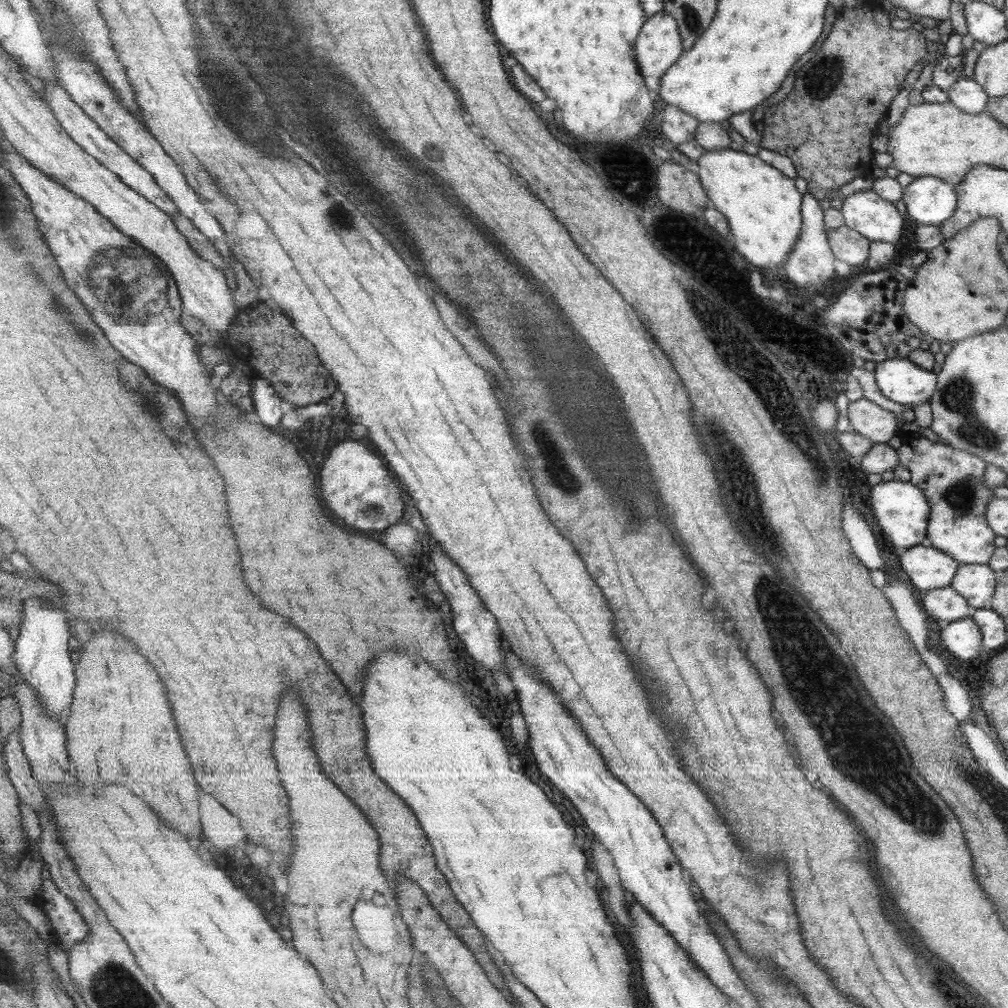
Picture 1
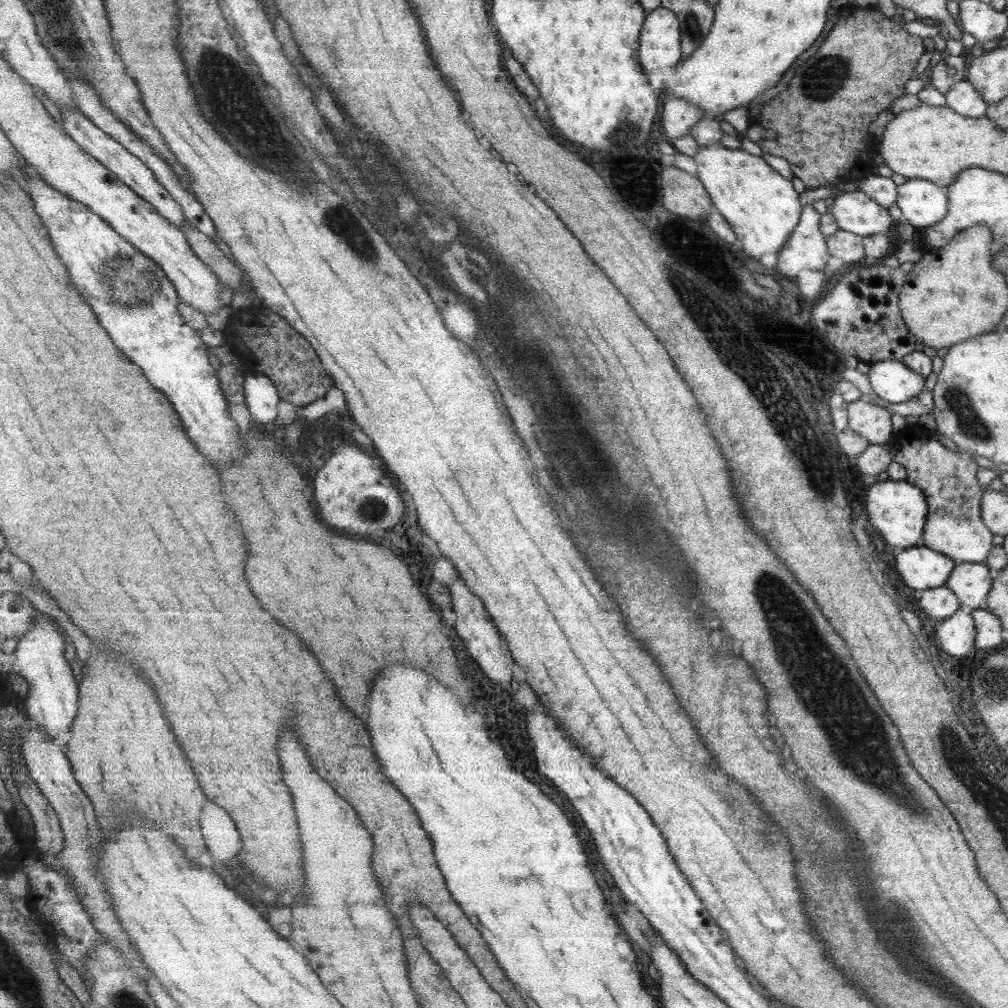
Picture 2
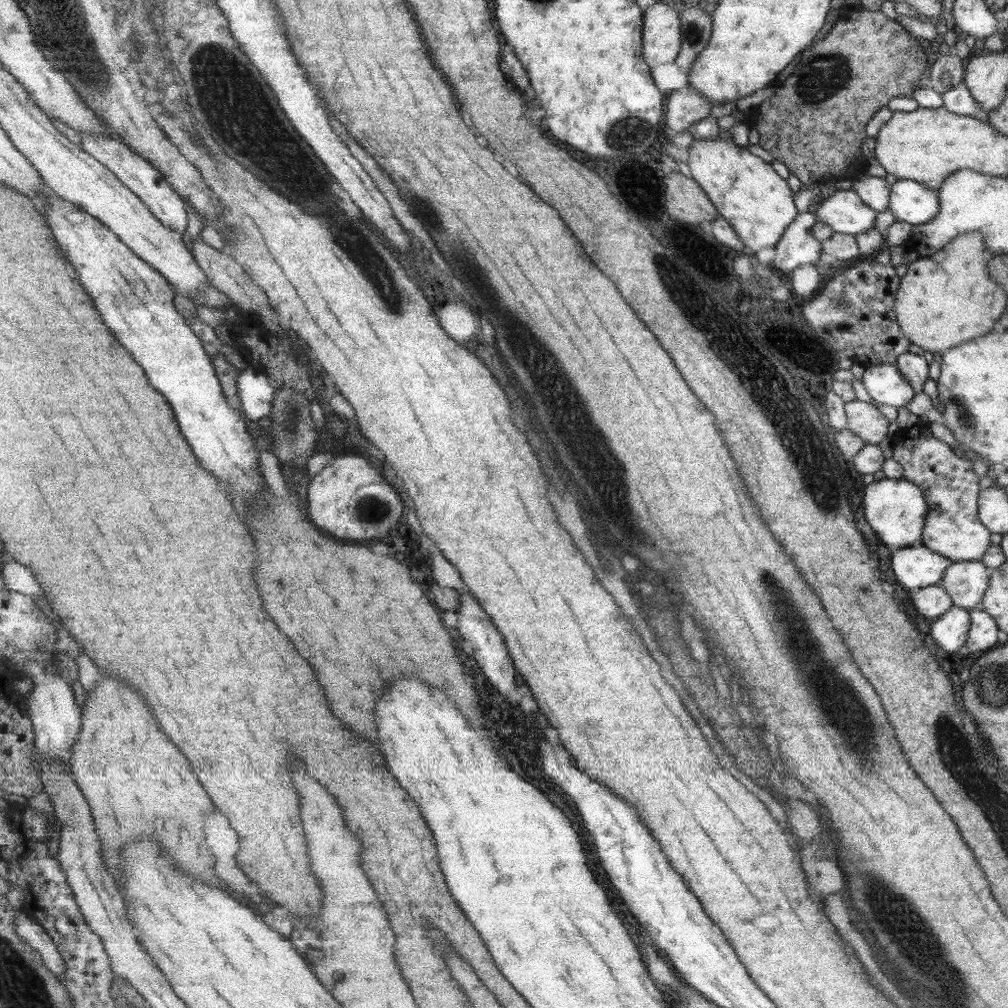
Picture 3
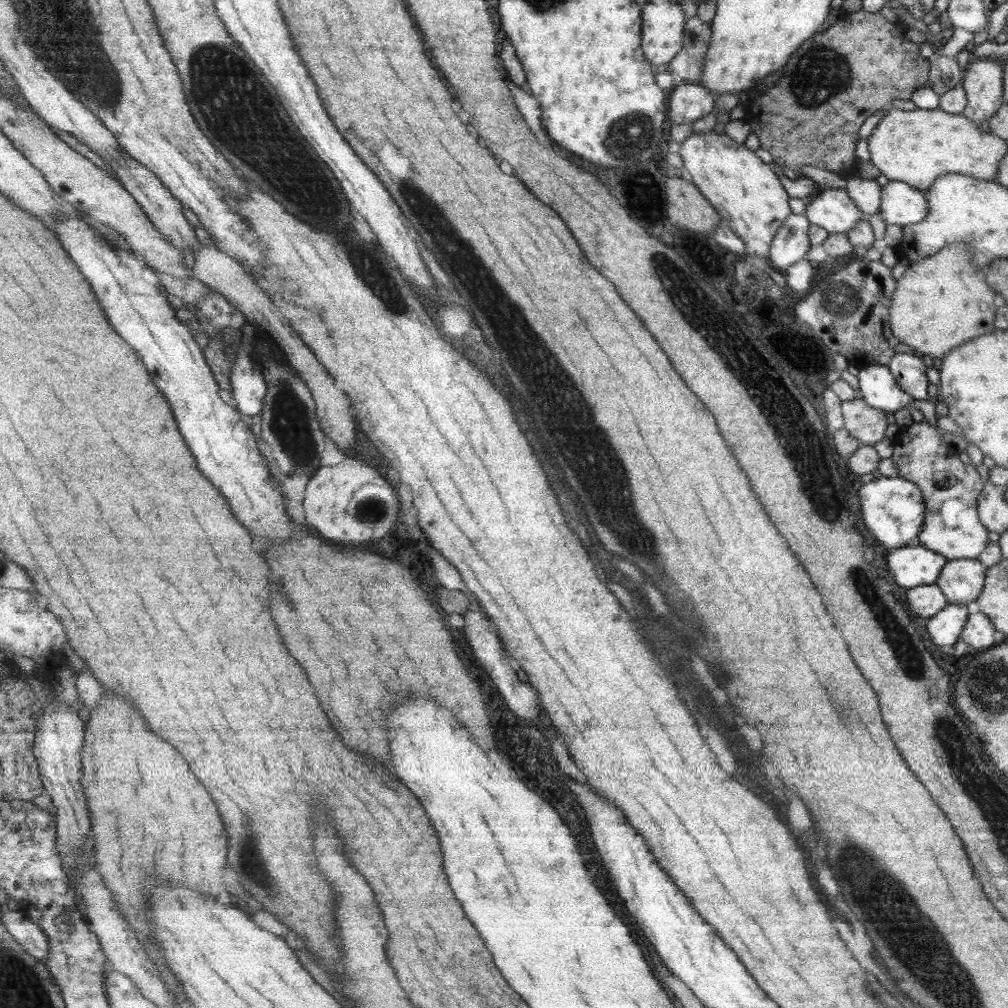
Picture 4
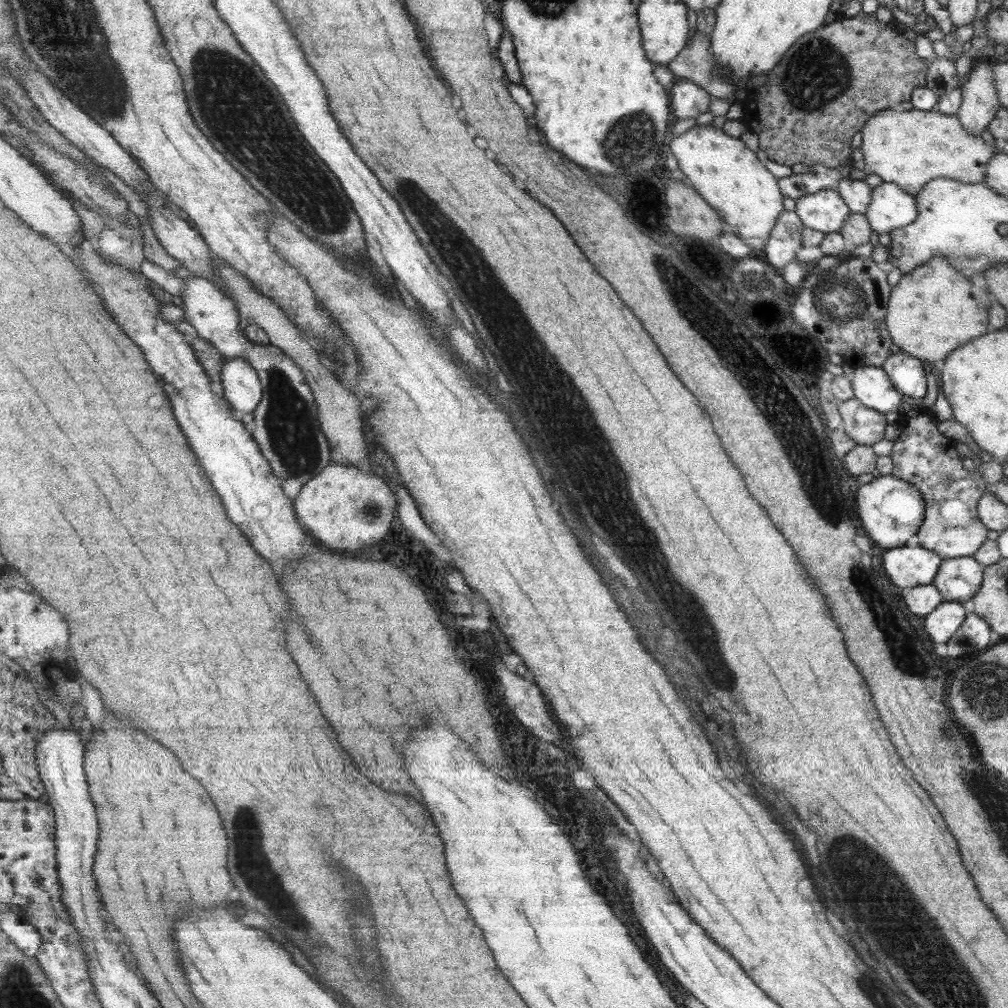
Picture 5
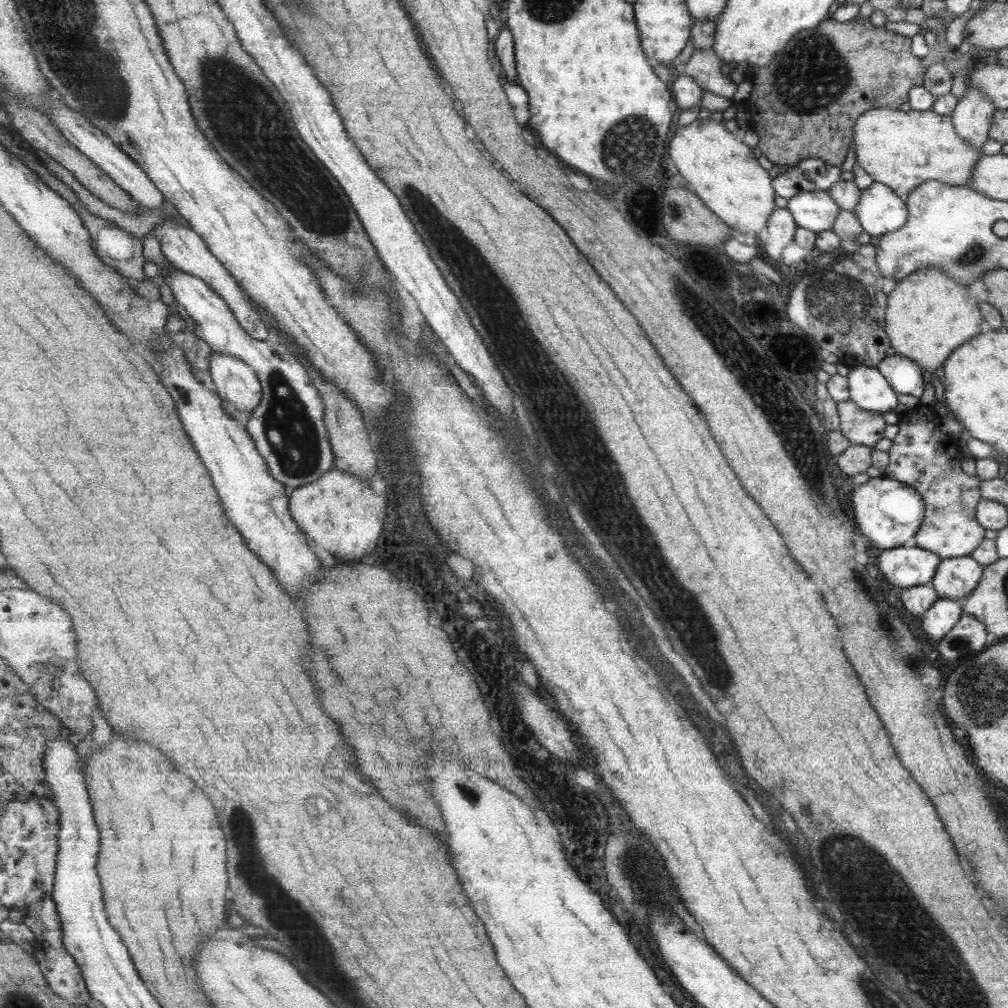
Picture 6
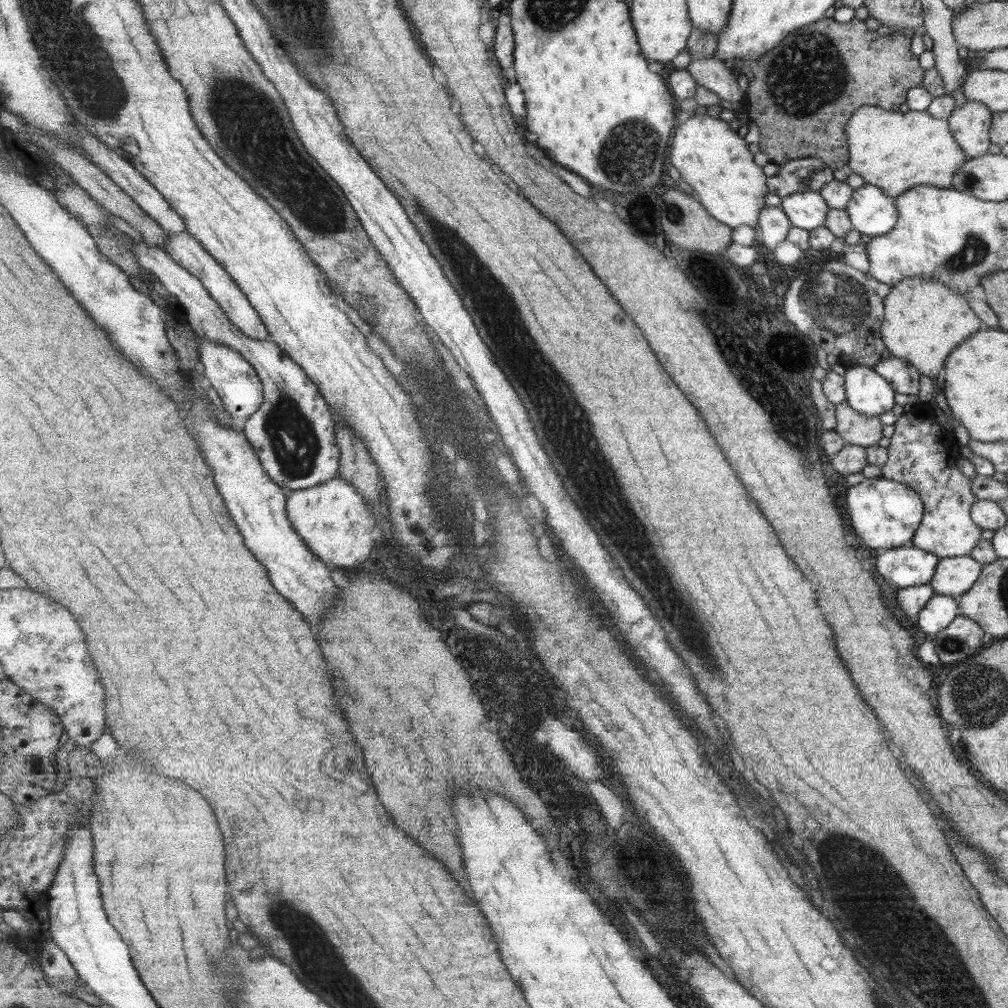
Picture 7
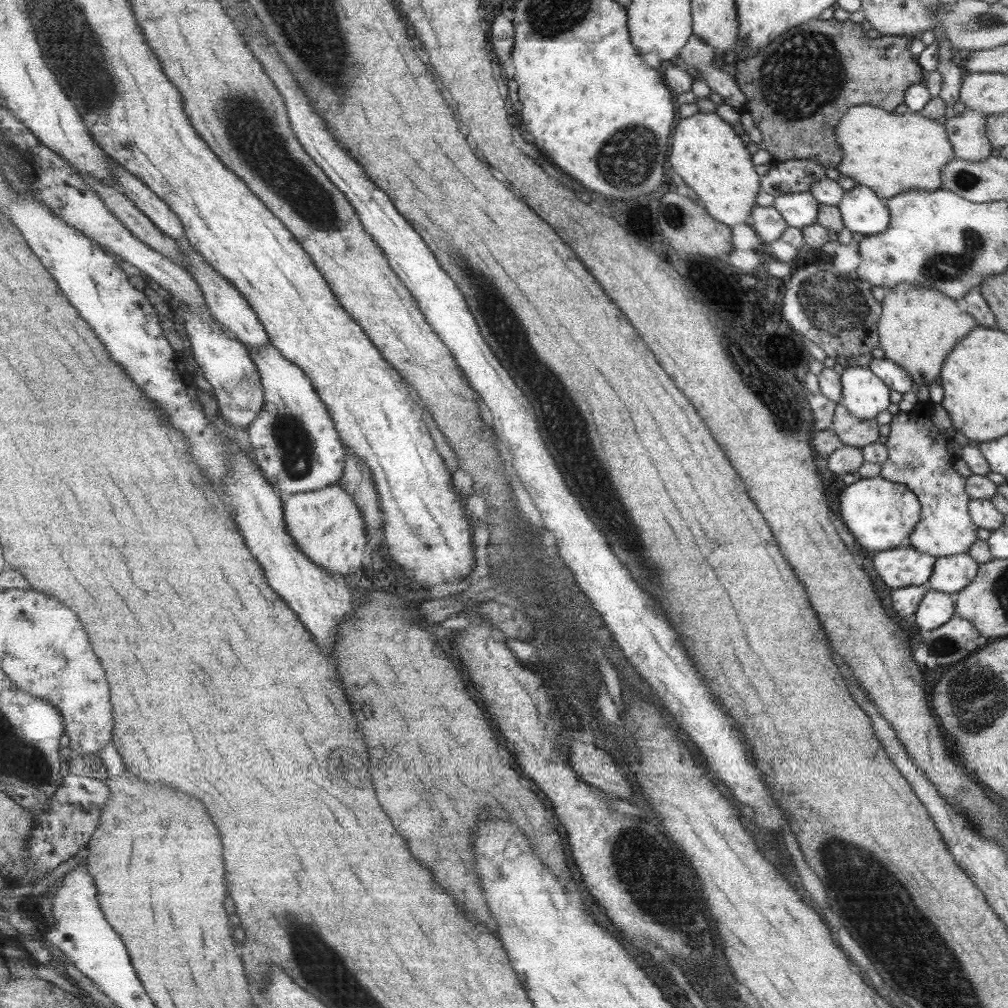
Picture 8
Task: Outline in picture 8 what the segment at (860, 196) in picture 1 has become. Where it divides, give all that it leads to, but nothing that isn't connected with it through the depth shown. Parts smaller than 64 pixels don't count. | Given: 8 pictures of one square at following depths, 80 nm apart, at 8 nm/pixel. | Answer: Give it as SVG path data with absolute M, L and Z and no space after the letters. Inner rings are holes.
M808 190L776 196L772 207L789 227L798 229L815 223L819 216L819 204Z

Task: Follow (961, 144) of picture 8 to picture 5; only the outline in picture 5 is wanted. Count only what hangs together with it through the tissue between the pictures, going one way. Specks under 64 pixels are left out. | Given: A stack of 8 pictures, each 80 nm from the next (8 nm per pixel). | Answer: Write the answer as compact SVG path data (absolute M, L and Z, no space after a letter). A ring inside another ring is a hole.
M979 63L965 76L960 87L961 104L954 114L961 129L975 137L992 123L1000 108L990 76L991 63Z

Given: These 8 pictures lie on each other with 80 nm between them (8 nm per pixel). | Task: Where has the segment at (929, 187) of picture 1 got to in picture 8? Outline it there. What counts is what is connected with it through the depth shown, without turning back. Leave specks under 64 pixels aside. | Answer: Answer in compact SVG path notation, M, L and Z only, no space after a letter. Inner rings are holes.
M863 185L853 187L840 196L837 206L843 226L852 234L871 236L888 230L890 215L887 205Z

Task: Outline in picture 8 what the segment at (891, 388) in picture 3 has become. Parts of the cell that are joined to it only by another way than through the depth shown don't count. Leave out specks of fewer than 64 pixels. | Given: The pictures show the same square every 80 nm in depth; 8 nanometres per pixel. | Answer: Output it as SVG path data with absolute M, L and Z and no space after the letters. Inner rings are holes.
M868 367L846 368L839 379L841 398L837 403L859 420L874 419L889 406L889 389Z

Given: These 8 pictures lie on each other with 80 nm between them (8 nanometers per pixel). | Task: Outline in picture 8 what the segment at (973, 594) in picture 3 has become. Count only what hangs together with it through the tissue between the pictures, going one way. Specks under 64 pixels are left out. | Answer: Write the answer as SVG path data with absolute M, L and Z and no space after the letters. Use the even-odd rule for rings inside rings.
M967 553L936 557L932 575L923 586L954 597L974 580L979 566Z

